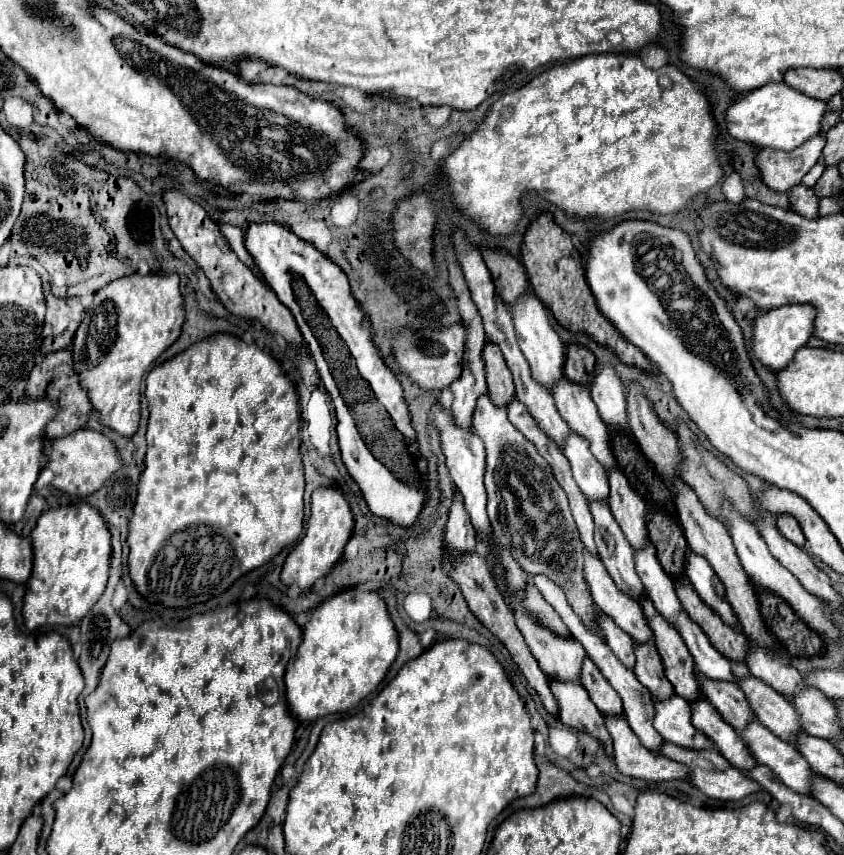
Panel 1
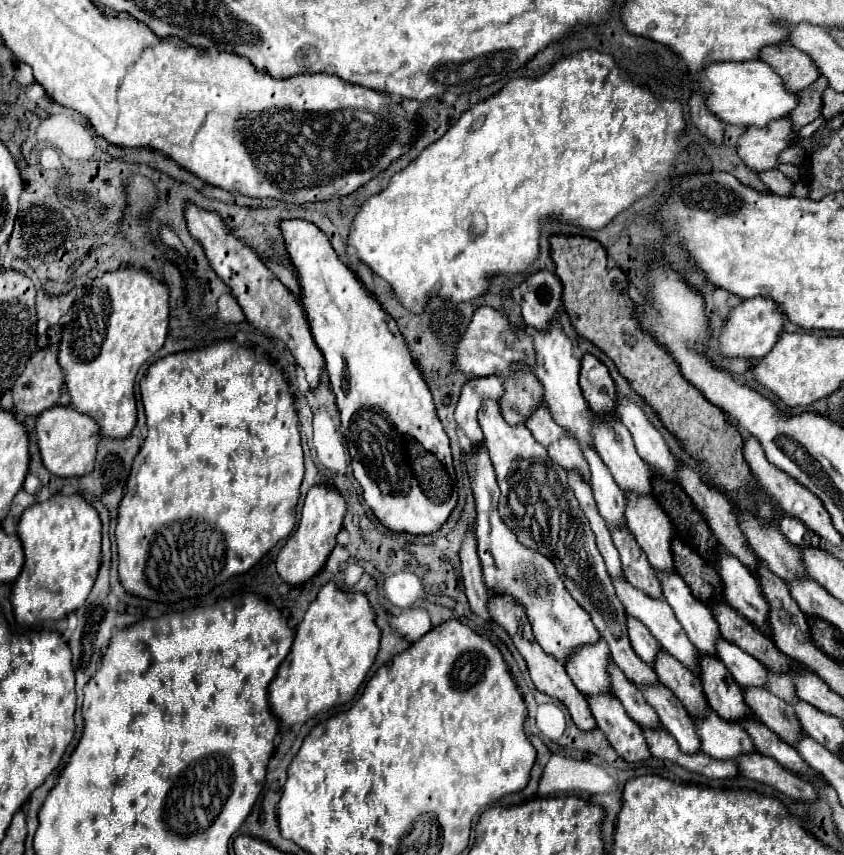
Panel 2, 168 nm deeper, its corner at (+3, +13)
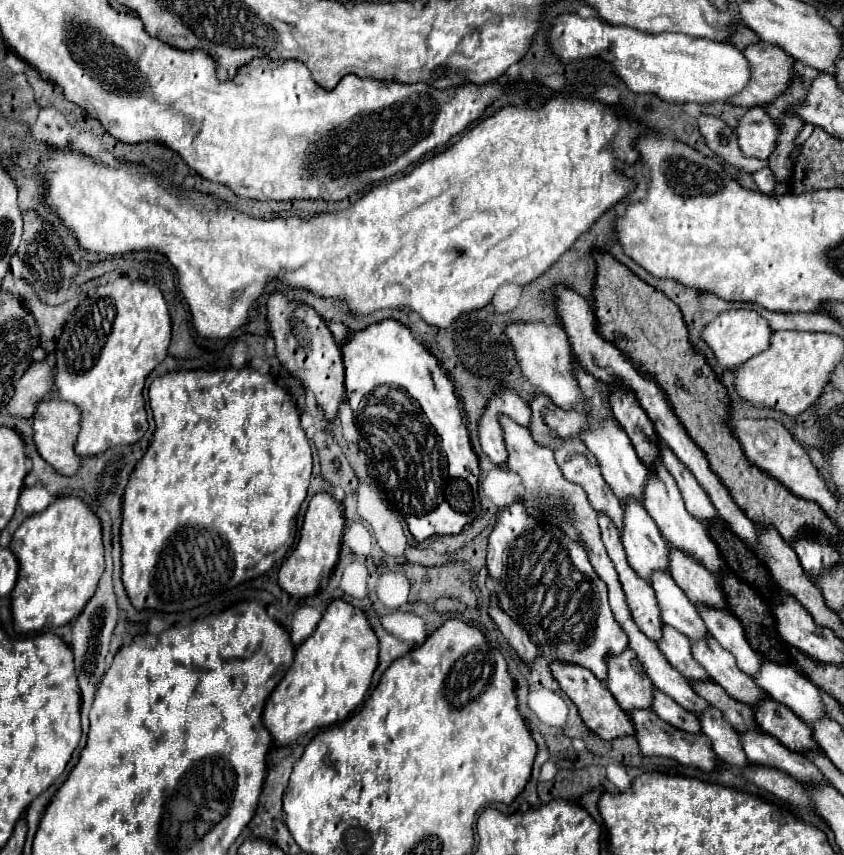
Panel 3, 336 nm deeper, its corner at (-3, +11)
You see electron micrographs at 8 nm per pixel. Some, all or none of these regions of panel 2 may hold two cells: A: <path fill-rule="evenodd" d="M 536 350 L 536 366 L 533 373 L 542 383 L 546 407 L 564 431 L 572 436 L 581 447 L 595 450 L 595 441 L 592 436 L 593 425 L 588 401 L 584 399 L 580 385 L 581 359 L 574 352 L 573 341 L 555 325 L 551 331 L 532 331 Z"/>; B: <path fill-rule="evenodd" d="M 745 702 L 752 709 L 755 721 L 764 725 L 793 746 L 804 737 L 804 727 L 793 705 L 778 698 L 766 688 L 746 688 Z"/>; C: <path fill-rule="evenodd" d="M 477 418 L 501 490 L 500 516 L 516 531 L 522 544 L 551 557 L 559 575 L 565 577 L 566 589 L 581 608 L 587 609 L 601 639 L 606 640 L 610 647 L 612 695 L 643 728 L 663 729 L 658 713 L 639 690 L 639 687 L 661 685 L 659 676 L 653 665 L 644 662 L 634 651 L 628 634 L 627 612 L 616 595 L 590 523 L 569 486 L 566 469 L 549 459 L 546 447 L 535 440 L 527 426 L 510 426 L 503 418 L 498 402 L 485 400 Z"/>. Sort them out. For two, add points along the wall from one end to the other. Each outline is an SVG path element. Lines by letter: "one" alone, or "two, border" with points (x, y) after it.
A: one
B: one
C: two, border (612, 663), (625, 675), (638, 687)

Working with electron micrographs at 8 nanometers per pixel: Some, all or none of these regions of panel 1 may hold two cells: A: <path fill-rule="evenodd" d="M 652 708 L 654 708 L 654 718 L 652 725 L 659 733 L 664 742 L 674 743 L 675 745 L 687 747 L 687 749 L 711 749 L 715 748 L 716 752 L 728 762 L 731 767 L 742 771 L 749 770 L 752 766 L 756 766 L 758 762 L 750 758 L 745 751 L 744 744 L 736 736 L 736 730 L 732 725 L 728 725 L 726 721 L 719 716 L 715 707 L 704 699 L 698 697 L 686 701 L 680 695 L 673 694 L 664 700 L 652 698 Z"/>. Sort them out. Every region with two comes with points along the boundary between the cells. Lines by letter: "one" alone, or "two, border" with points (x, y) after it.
A: two, border (688, 702), (691, 725), (713, 746)

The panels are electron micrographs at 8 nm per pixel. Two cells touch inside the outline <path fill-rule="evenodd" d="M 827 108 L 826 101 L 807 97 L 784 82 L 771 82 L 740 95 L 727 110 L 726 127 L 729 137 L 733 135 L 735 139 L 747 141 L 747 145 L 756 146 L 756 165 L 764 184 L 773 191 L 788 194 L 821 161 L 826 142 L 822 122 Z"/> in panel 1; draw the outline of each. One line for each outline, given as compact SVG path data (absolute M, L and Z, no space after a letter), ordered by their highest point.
M784 82L770 83L740 95L727 110L726 121L729 137L747 141L746 144L782 152L794 152L810 139L822 134L823 117L827 112L826 101L807 97L788 87Z
M824 134L815 136L794 152L782 152L776 149L760 148L756 165L764 184L773 191L788 194L795 185L800 185L806 173L821 161L825 146Z

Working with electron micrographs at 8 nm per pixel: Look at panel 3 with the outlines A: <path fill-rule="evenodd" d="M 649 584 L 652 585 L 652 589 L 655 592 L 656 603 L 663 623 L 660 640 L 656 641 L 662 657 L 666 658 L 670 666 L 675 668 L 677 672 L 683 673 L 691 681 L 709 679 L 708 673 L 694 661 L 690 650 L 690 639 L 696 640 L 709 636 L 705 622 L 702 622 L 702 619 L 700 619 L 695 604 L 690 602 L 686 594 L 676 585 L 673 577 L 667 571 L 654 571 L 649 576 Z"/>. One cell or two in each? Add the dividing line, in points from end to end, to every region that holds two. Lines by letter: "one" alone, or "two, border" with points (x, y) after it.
A: two, border (663, 624), (666, 623), (674, 627), (689, 639)

